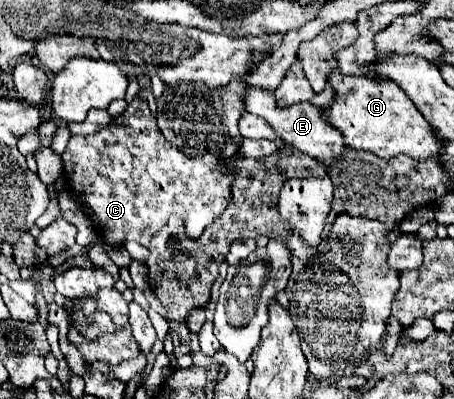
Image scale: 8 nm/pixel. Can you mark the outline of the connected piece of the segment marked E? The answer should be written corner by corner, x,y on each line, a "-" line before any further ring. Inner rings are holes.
247,87
245,107
247,107
249,113
263,117
287,145
291,145
291,147
303,151
305,155
321,161
325,167
331,167
331,163
335,159
339,159
339,155
343,155
343,151
347,149
345,143
343,143
343,133
339,133
339,129
331,127
323,119
323,109
321,107
315,107
311,103
295,103
291,107
279,109
277,103
275,103
275,95
269,93
269,91
261,91
257,87

